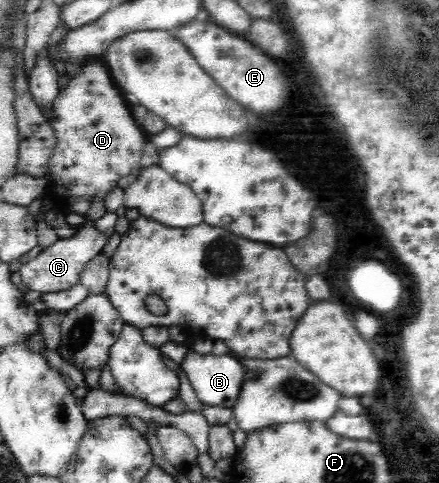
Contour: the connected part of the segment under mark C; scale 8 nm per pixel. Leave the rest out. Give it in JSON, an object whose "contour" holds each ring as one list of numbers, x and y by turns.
{"contour":[[93,223,82,225,78,232,69,238,59,238,48,248,23,265,18,267,21,283,27,290,32,292,60,292,68,290,74,284,80,283,79,273,92,257,102,253,102,248,107,243,110,236,102,234]]}

